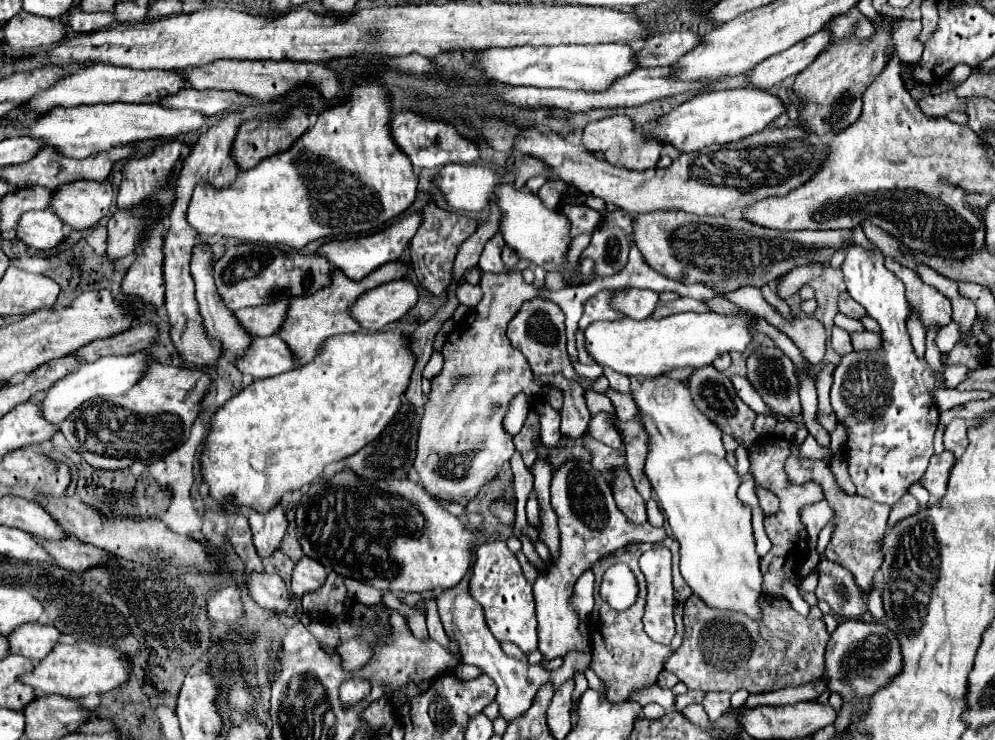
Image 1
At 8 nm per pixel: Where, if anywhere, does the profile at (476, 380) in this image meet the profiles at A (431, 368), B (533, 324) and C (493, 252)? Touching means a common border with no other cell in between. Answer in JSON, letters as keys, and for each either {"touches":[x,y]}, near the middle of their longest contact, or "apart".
{"A":{"touches":[442,365]},"B":{"touches":[511,341]},"C":{"touches":[495,273]}}

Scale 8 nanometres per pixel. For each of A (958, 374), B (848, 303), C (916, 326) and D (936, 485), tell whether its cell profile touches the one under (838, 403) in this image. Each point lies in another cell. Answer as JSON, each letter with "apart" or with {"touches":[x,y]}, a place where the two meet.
{"A":{"touches":[945,380]},"B":{"touches":[857,302]},"C":{"touches":[910,337]},"D":{"touches":[926,468]}}

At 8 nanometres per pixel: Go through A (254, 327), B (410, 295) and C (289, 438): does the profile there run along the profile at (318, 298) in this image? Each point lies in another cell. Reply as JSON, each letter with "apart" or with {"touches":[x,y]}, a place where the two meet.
{"A":{"touches":[284,316]},"B":{"touches":[362,294]},"C":{"touches":[326,340]}}

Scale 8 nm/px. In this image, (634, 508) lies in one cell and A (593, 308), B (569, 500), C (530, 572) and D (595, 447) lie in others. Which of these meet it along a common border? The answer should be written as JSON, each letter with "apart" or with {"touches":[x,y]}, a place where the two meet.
{"A":"apart","B":{"touches":[623,511]},"C":"apart","D":{"touches":[613,469]}}

